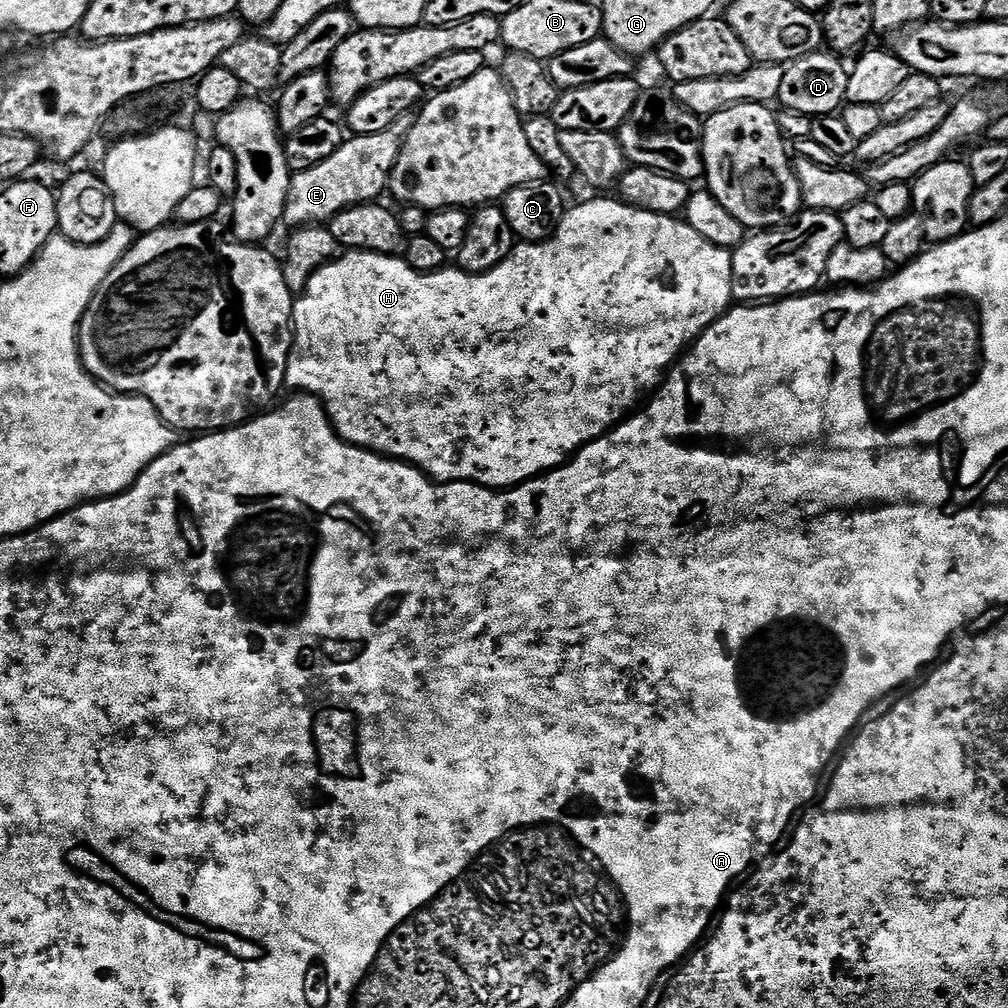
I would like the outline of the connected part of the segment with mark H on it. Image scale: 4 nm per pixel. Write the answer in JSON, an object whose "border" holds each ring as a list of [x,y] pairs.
{"border":[[[613,198],[613,200],[588,200],[585,204],[578,205],[577,208],[569,207],[565,211],[563,218],[560,219],[560,225],[556,228],[556,233],[550,239],[543,240],[541,244],[517,243],[516,247],[512,249],[511,256],[504,259],[498,266],[494,266],[494,270],[483,272],[482,274],[463,272],[459,266],[445,266],[439,268],[437,272],[419,272],[410,267],[407,259],[401,258],[399,255],[383,256],[377,252],[348,250],[339,258],[329,260],[328,263],[323,264],[310,277],[306,290],[292,305],[292,349],[288,355],[284,382],[289,389],[291,387],[296,388],[292,390],[300,394],[315,396],[323,404],[328,421],[332,423],[332,429],[344,439],[345,444],[367,448],[370,452],[379,452],[382,456],[412,464],[437,482],[461,480],[471,484],[480,484],[483,488],[503,490],[505,488],[514,488],[517,484],[524,484],[527,480],[534,479],[535,476],[542,476],[546,472],[553,472],[555,468],[562,467],[581,448],[586,447],[587,444],[594,442],[598,438],[602,438],[607,432],[612,431],[621,420],[633,415],[641,401],[660,387],[668,369],[680,359],[685,349],[694,343],[719,316],[724,315],[729,308],[733,307],[733,304],[732,252],[729,249],[722,246],[714,246],[714,242],[706,242],[706,238],[702,238],[702,234],[698,234],[698,230],[694,230],[683,219],[676,216],[659,216],[656,212],[632,208],[619,198]]]}

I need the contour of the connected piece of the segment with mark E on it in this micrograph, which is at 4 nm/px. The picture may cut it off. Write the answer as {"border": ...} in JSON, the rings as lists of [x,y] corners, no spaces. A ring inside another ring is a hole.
{"border":[[[415,111],[407,112],[378,134],[345,139],[343,146],[334,150],[326,162],[318,162],[318,166],[310,166],[310,170],[292,173],[283,223],[291,226],[324,226],[342,210],[379,201],[380,195],[388,192],[388,179],[394,170],[394,162],[398,162],[404,138],[410,134],[416,118]]]}

